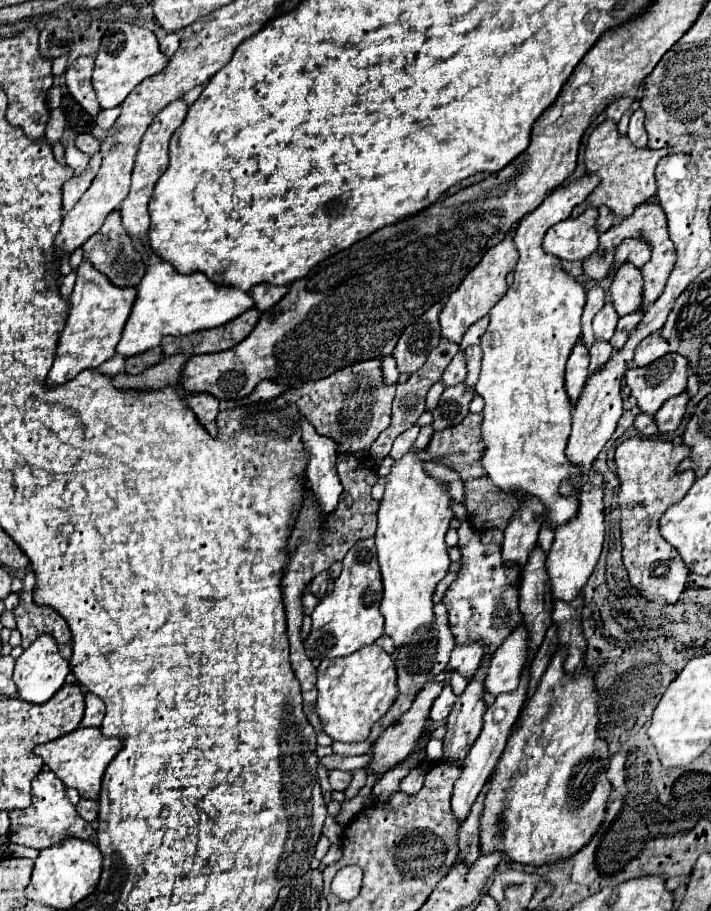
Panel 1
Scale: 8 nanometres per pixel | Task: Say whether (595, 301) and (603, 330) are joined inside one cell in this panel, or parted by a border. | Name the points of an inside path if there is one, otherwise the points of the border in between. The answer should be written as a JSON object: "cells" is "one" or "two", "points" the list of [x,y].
{"cells":"two","points":[[595,340],[592,321],[608,301]]}

